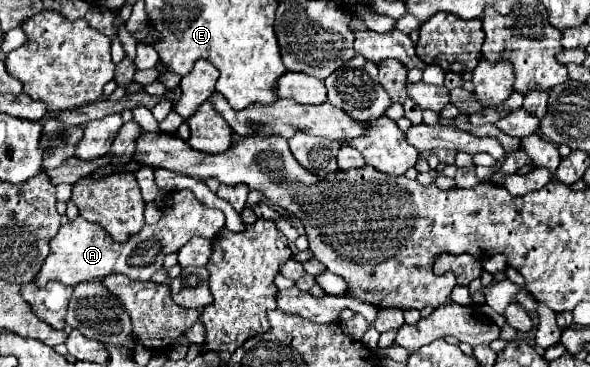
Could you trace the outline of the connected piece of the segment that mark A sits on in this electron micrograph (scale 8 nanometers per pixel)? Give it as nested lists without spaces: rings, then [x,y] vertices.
[[[181,190],[171,194],[171,204],[163,210],[163,216],[157,224],[145,224],[137,236],[119,244],[95,222],[87,222],[81,216],[63,224],[57,236],[49,242],[49,256],[45,258],[39,274],[35,276],[37,286],[45,286],[49,280],[57,280],[69,286],[77,286],[81,282],[105,278],[109,274],[123,274],[131,280],[147,282],[151,276],[163,268],[163,258],[171,252],[177,252],[189,238],[213,238],[225,226],[225,214],[221,210],[213,210],[203,206],[191,190]]]

